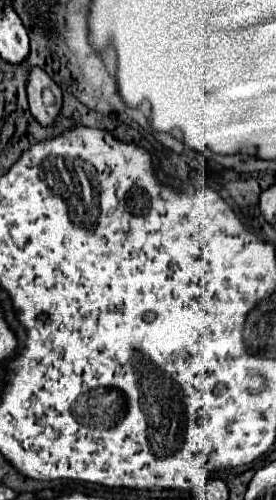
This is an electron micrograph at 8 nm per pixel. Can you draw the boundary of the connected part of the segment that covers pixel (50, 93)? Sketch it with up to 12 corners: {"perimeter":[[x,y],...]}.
{"perimeter":[[41,68],[27,82],[29,110],[45,128],[63,108],[61,90]]}

